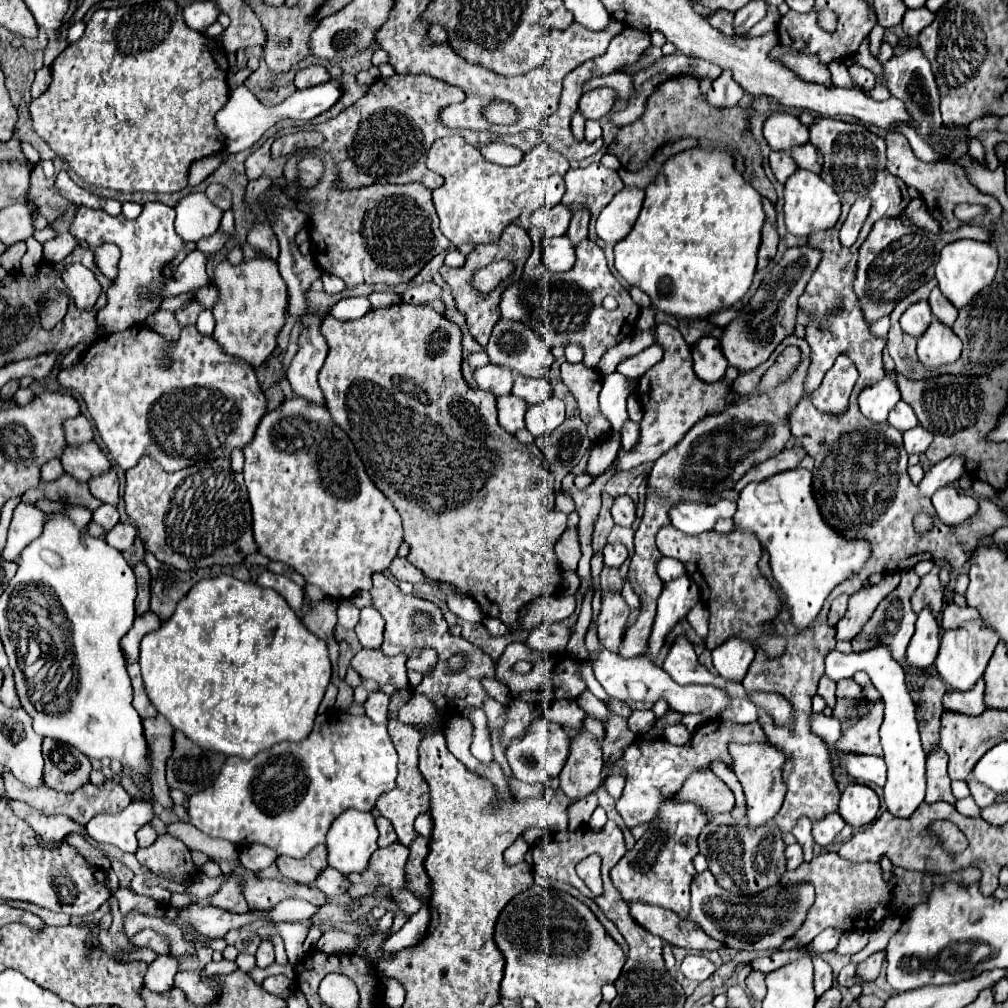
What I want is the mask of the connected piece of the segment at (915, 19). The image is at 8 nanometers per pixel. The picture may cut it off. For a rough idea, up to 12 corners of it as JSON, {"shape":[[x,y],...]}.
{"shape":[[926,6],[906,10],[902,28],[918,36],[934,22],[936,14]]}

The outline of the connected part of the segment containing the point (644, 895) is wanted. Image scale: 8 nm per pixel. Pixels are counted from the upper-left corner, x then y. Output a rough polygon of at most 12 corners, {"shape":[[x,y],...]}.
{"shape":[[664,802],[612,868],[626,902],[686,918],[708,816]]}

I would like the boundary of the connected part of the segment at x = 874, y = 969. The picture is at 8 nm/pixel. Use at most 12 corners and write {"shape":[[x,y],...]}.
{"shape":[[886,950],[858,964],[858,976],[874,982],[886,964]]}

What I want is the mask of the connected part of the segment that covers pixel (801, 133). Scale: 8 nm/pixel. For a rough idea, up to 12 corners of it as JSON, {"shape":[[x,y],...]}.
{"shape":[[774,112],[764,122],[772,150],[788,152],[808,142],[808,126]]}

